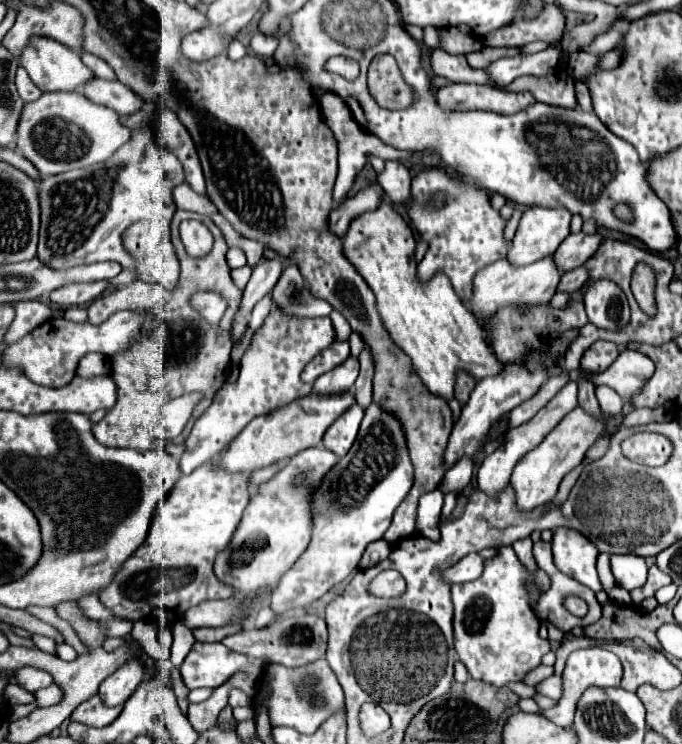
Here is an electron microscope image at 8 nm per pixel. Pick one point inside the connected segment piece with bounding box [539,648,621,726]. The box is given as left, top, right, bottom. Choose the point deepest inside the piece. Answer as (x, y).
(596, 666)

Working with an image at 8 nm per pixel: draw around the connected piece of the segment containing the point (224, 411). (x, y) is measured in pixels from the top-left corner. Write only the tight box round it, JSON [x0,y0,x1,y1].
[181,310,333,474]

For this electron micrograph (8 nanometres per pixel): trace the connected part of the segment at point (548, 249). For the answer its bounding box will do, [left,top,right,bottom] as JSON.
[507,208,571,266]

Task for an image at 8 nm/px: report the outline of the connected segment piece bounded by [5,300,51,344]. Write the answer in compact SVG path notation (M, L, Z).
M27 300L27 302L17 302L15 304L15 320L9 326L5 334L5 342L13 344L19 342L25 334L29 334L35 326L41 326L51 318L51 308L45 302L39 300Z

